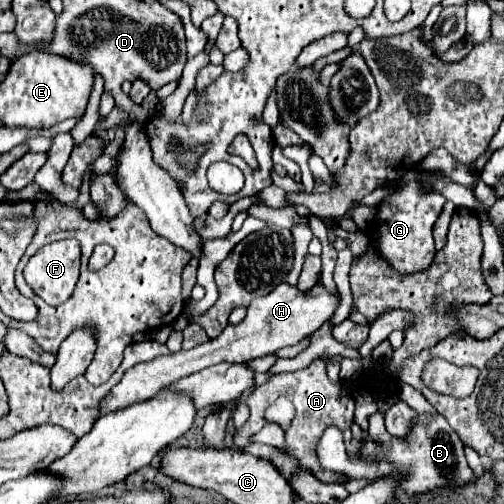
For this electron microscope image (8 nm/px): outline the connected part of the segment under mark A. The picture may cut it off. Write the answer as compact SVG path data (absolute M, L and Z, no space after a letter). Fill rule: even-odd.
M314 359L306 369L300 369L300 371L294 371L294 373L278 373L274 375L268 383L264 383L262 387L256 387L252 391L250 397L246 397L246 405L250 409L250 417L246 421L246 425L236 431L234 435L234 445L238 449L242 449L244 445L250 443L250 437L254 433L258 433L264 425L268 425L264 413L266 409L270 407L270 403L274 403L278 397L286 397L294 403L296 407L296 415L290 423L290 433L286 437L286 443L288 443L288 455L296 457L298 463L302 467L308 467L312 469L312 473L320 479L320 481L326 481L326 483L340 483L344 479L344 475L340 473L334 473L334 471L328 471L328 469L322 469L320 463L318 463L318 457L314 455L314 445L316 441L320 439L322 431L328 427L328 425L336 425L342 435L344 435L344 441L346 441L346 449L348 449L348 455L350 457L358 457L358 451L356 451L356 443L352 441L352 435L350 435L350 423L352 423L352 415L354 415L354 399L352 395L348 397L340 397L340 385L334 385L330 383L328 375L326 375L326 369L324 369L324 361L322 359Z

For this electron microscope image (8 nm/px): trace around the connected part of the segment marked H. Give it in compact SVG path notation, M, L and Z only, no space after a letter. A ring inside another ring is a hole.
M280 283L266 297L254 299L250 303L248 313L242 323L228 325L216 339L210 339L208 343L202 343L190 351L178 351L170 357L156 357L152 361L134 365L134 369L128 369L122 381L110 391L110 397L102 401L102 415L116 409L124 409L132 403L150 399L160 389L168 387L170 383L176 383L178 379L188 377L190 373L202 371L210 365L216 365L222 361L230 361L230 363L250 361L250 359L274 353L282 347L296 345L302 337L312 335L324 321L328 321L332 313L336 311L336 307L338 307L338 299L330 295L326 287L322 285L314 285L308 291L300 291L294 285Z

